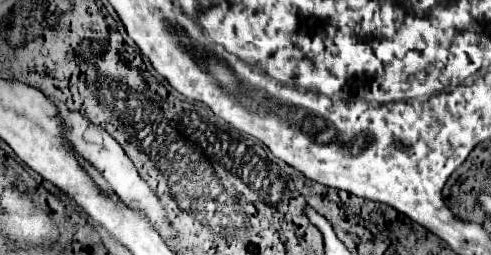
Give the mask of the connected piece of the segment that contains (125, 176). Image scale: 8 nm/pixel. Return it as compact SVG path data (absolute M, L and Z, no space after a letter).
M59 105L59 115L65 119L65 123L67 123L67 127L69 127L69 137L71 137L71 141L75 143L75 147L83 153L83 157L85 157L93 167L97 167L97 169L101 171L101 175L109 181L109 185L113 187L113 191L115 191L123 201L127 201L127 203L131 203L131 205L137 205L137 207L145 213L145 217L149 217L151 225L161 233L161 237L171 237L175 231L171 229L171 225L169 225L169 221L167 221L167 217L165 217L165 211L163 211L159 199L157 199L155 193L149 189L149 185L139 177L137 169L135 169L133 163L129 161L129 157L123 153L121 145L119 145L109 133L97 129L95 125L91 125L91 123L89 123L83 115L79 115L79 113L69 113L65 107Z

